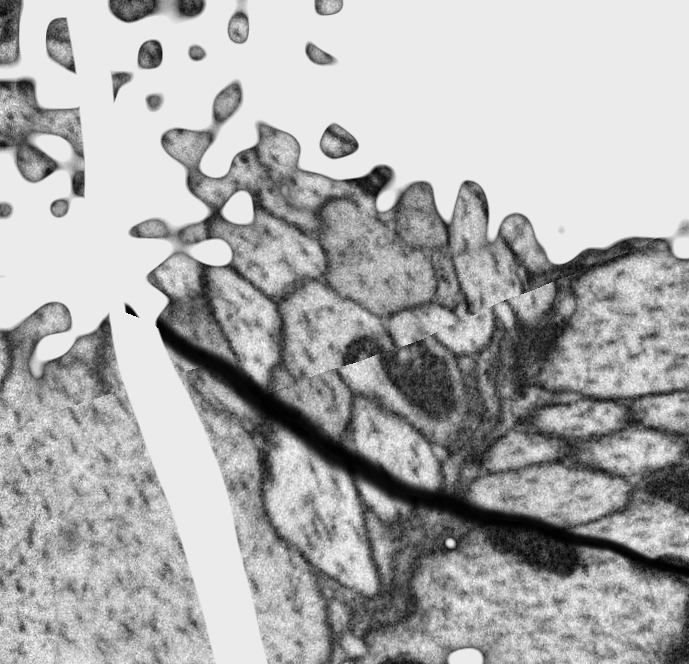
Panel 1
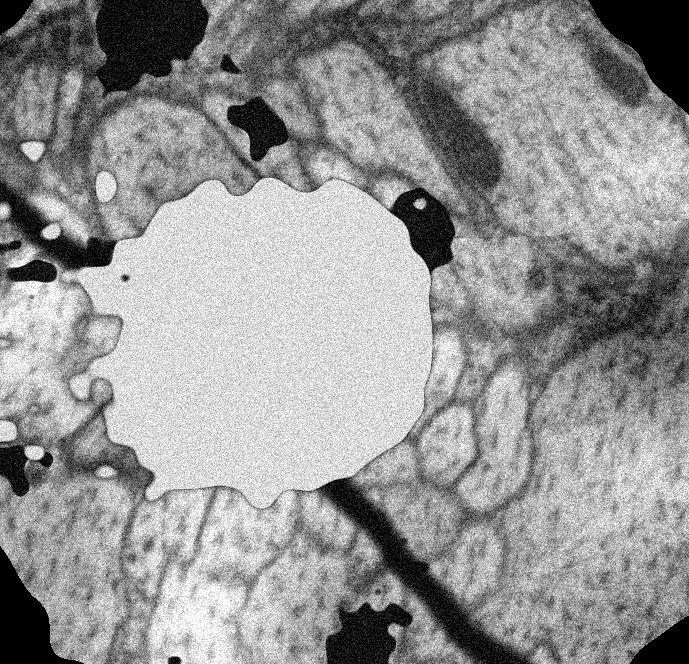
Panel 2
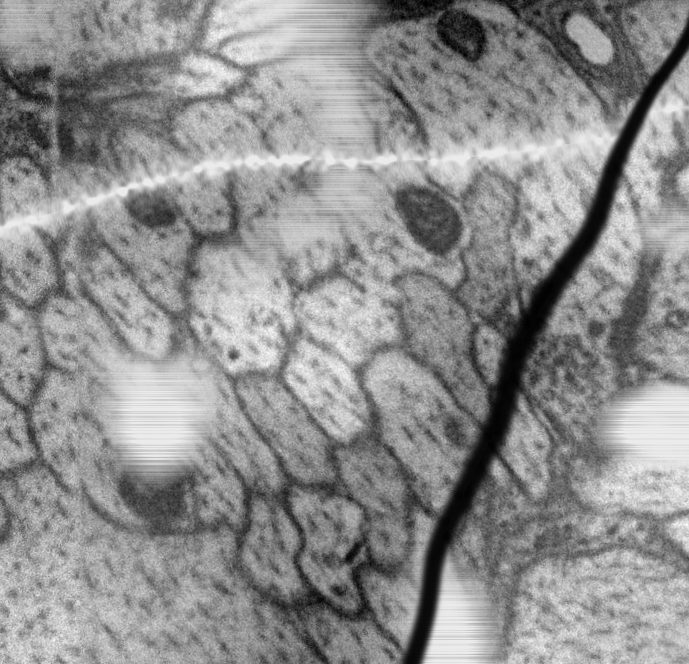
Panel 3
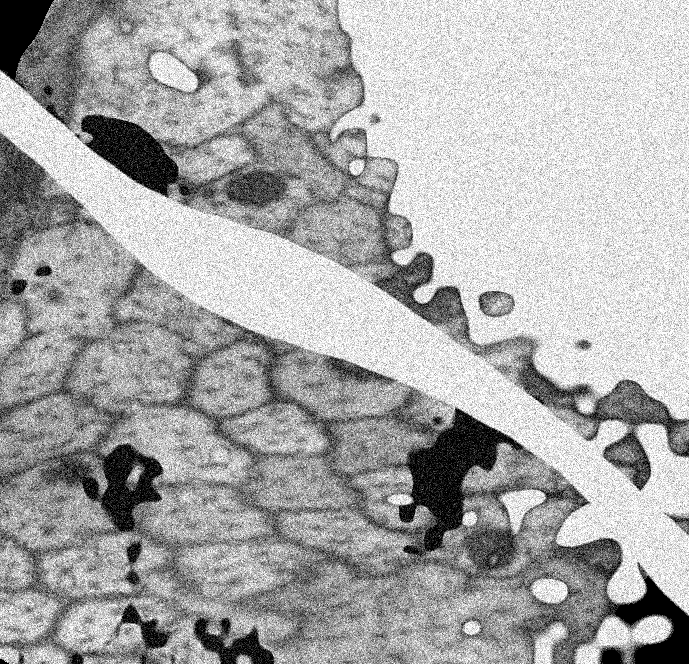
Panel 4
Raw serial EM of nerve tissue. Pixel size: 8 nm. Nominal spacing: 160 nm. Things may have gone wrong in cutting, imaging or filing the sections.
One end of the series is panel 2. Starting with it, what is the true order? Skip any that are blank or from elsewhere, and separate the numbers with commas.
2, 1, 4, 3

